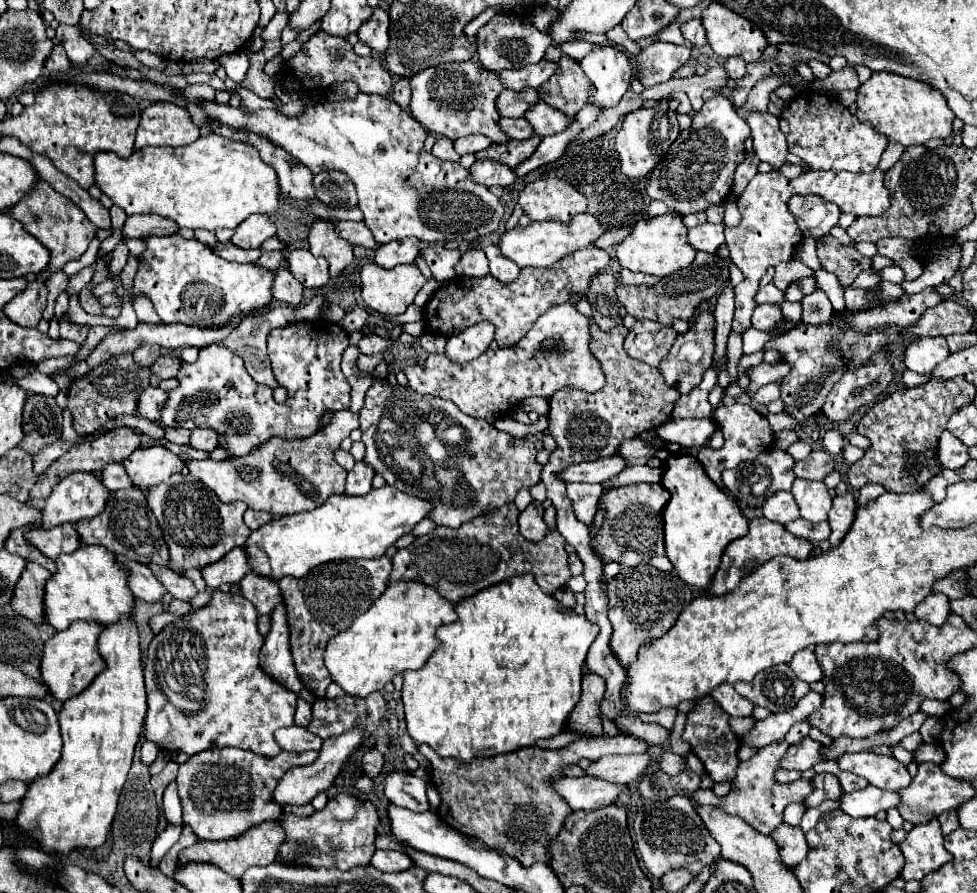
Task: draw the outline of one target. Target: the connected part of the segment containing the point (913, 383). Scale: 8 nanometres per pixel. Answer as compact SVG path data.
M905 371L905 377L903 377L903 381L905 381L907 387L916 387L923 383L927 383L930 379L930 374L917 375L917 373L913 373L913 371Z

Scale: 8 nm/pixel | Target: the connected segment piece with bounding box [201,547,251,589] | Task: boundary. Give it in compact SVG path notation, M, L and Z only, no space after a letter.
M235 547L235 551L227 553L219 563L211 563L211 567L203 567L201 573L205 577L205 583L213 589L217 589L221 583L239 583L243 575L251 571L247 551L243 547Z

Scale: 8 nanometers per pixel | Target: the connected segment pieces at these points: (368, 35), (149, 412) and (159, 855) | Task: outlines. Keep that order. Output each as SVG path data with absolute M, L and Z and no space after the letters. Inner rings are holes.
M375 7L367 23L359 27L359 39L375 53L385 53L389 43L389 13L381 7Z
M147 387L139 397L139 413L151 421L157 421L157 407L159 407L159 387Z
M181 825L179 827L165 827L159 835L157 835L157 839L155 839L155 843L153 843L153 849L151 849L151 867L153 869L157 869L159 867L159 861L163 859L163 855L177 843L177 839L179 839L179 835L181 835Z

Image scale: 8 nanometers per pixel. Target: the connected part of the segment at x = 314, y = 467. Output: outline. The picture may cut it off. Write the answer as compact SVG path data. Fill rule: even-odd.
M349 409L335 411L331 423L309 439L287 441L273 437L243 457L231 457L225 461L191 461L191 475L213 489L223 503L243 501L251 509L267 511L275 517L311 511L323 505L329 495L345 493L347 471L333 461L333 451L339 449L339 443L357 427L357 413L351 413Z

